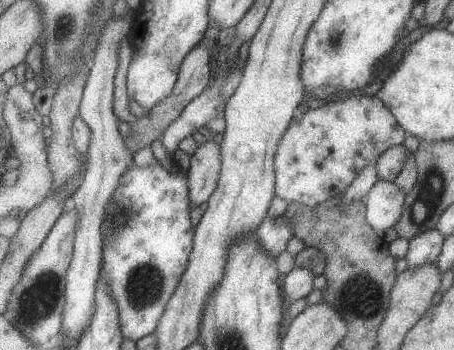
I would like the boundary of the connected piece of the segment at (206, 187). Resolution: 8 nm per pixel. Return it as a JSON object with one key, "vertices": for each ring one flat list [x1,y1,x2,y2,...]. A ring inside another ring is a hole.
{"vertices":[[207,140,197,148,190,157,190,168,187,175,189,197,191,201,200,205,206,202,211,193,216,190,221,171,220,140]]}

